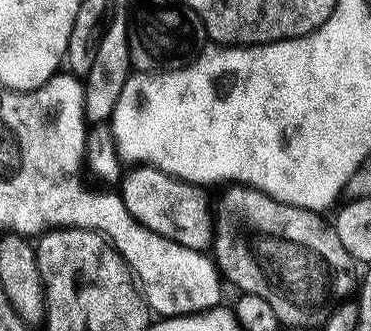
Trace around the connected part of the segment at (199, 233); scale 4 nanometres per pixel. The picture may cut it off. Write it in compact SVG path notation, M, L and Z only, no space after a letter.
M150 166L132 167L132 172L123 180L121 195L129 214L137 218L149 230L202 252L213 244L213 208L202 187L178 180L175 176Z

